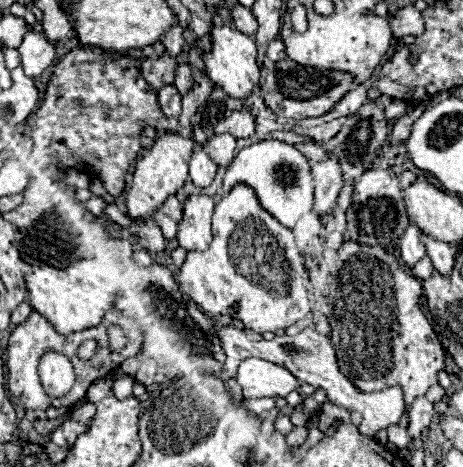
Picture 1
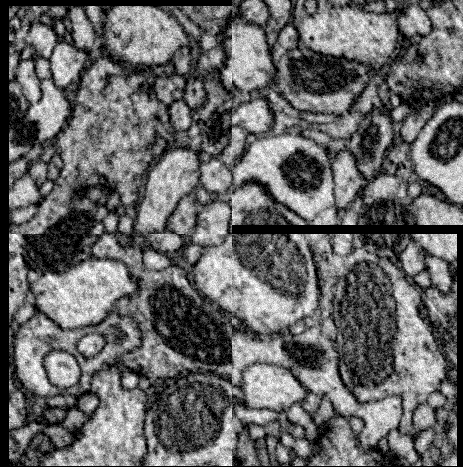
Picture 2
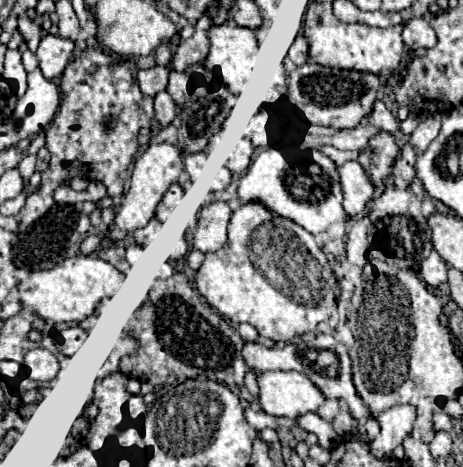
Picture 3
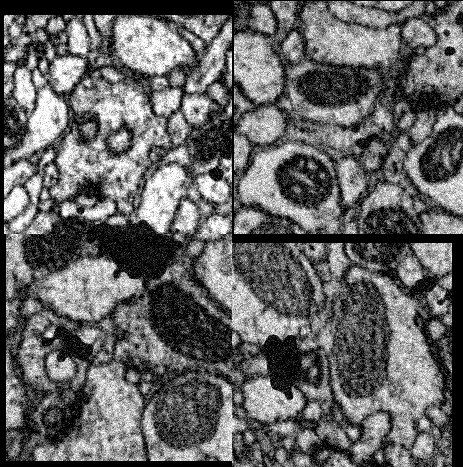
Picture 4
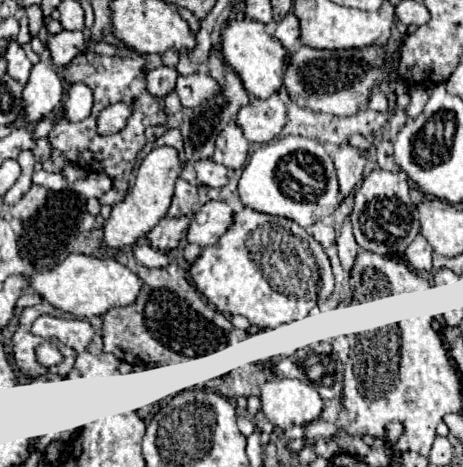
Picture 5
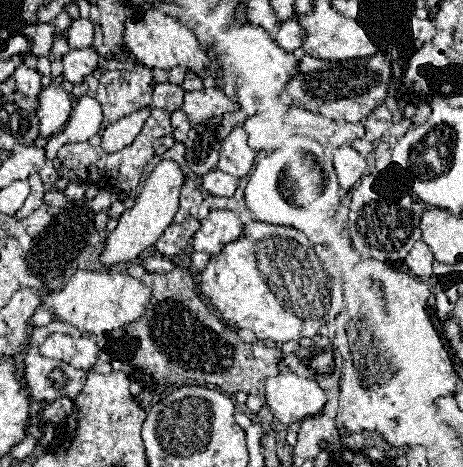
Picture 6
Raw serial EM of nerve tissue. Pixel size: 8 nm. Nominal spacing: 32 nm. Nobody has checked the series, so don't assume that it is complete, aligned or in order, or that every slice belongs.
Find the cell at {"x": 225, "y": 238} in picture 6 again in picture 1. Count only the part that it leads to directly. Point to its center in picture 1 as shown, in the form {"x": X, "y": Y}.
{"x": 195, "y": 232}

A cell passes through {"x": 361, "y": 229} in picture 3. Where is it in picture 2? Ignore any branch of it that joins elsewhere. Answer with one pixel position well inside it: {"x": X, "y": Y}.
{"x": 343, "y": 243}

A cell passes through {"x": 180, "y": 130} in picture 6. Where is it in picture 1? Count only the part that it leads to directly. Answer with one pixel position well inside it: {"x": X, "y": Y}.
{"x": 170, "y": 101}

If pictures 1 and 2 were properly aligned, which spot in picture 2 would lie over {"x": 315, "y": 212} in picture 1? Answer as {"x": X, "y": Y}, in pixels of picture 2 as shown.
{"x": 333, "y": 209}

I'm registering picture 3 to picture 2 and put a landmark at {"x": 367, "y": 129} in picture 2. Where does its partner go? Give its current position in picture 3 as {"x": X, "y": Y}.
{"x": 374, "y": 142}

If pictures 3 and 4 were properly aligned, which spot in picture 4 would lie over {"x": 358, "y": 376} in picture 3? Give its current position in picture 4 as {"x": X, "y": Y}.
{"x": 338, "y": 380}

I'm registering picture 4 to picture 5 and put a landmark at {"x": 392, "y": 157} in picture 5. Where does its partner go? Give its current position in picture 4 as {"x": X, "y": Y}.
{"x": 398, "y": 171}

